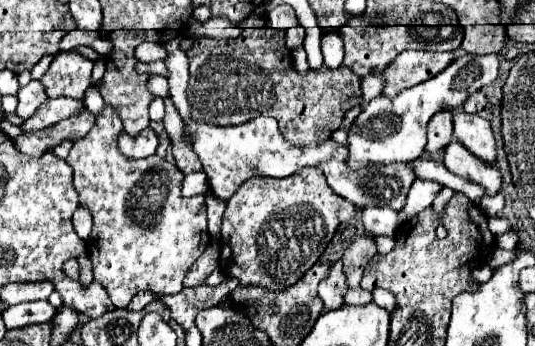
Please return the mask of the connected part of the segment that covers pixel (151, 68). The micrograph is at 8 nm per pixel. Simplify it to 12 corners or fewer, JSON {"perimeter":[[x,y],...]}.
{"perimeter":[[163,61],[138,64],[138,72],[168,77]]}

